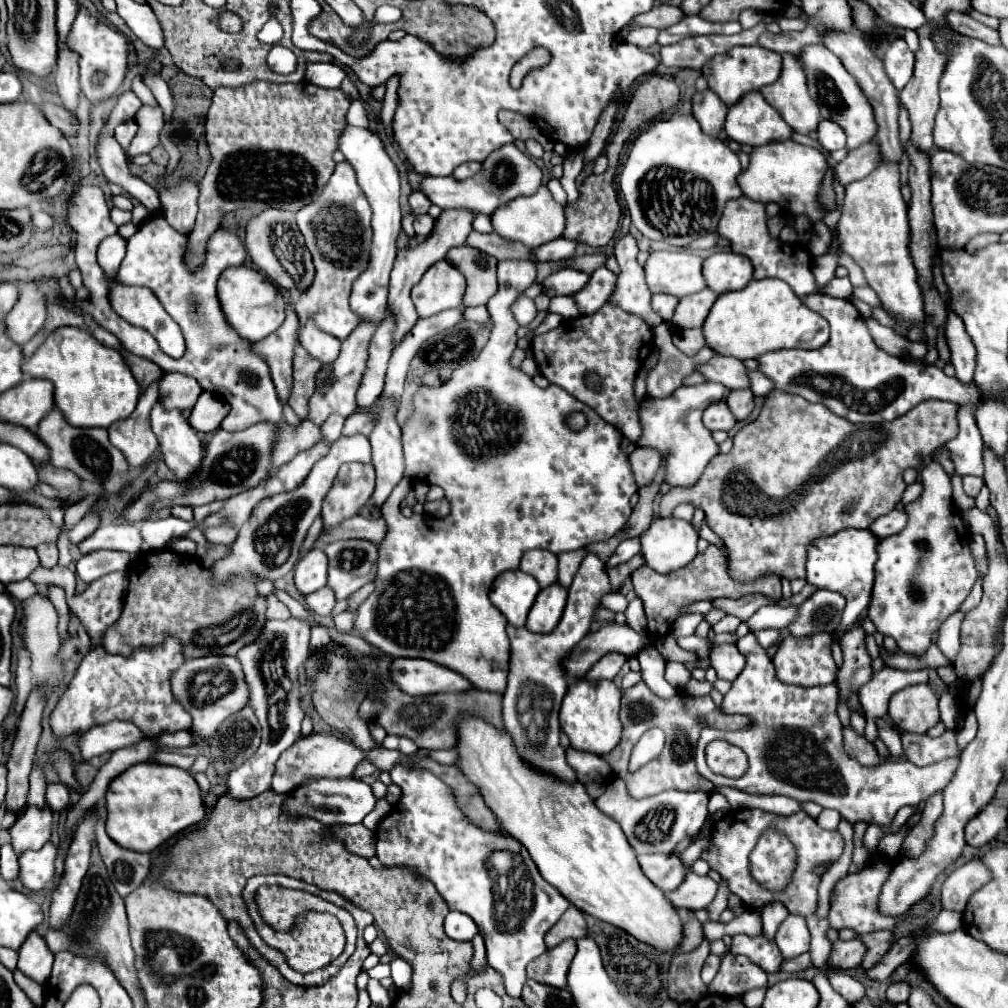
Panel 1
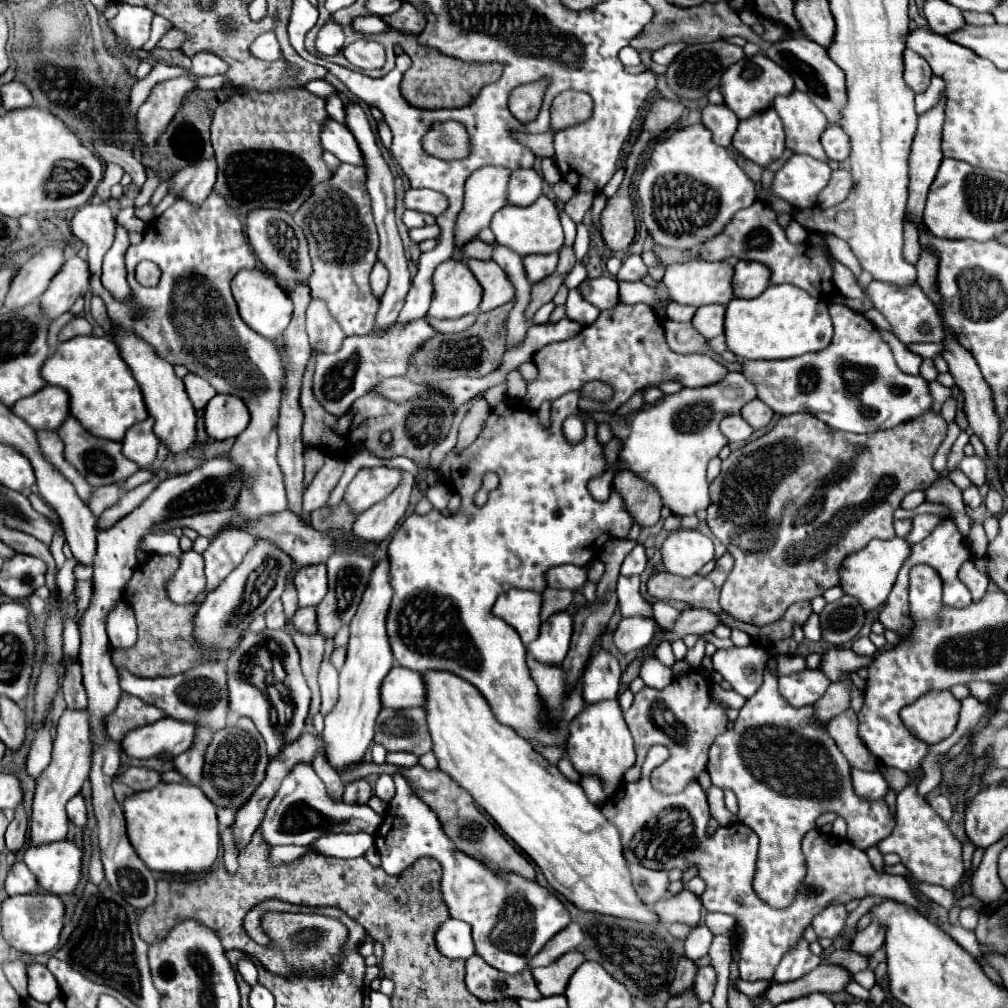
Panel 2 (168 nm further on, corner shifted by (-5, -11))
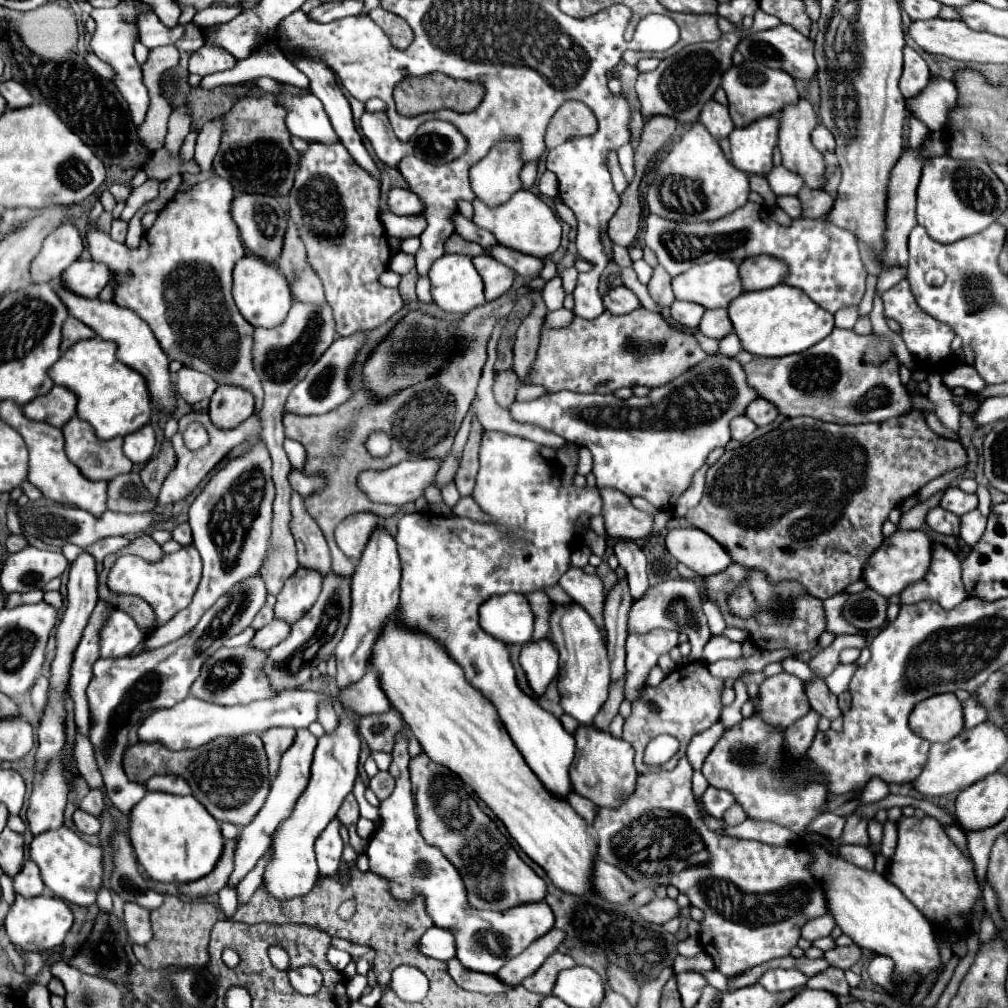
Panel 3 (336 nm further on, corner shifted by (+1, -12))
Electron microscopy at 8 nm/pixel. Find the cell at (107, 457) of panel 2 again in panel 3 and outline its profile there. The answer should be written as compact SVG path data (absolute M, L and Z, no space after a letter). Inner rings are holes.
M78 417L70 419L62 427L62 431L64 431L64 437L66 437L66 455L80 469L80 473L86 479L90 479L90 481L100 481L100 479L110 481L116 475L128 473L132 469L132 461L122 453L122 437L114 437L110 441L102 441L102 439L96 437L94 429L86 421L82 421Z

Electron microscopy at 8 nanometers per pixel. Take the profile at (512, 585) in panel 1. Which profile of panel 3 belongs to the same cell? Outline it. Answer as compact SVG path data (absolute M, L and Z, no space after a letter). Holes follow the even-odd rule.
M520 593L494 595L480 605L480 627L506 645L524 645L534 629L534 613Z

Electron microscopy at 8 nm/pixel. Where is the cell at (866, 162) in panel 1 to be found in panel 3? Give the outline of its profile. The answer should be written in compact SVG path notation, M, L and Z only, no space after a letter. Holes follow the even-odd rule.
M808 187L798 193L798 199L802 203L802 219L816 219L834 205L834 199L826 191L810 191Z

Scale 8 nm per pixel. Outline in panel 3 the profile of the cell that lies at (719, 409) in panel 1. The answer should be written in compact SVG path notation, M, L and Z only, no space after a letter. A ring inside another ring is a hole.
M746 415L736 417L736 419L732 419L732 423L730 423L732 439L744 439L744 437L748 437L750 433L754 433L754 429L756 429L756 423L750 421Z

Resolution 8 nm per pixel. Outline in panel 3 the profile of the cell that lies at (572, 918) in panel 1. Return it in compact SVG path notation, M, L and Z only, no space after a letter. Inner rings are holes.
M558 929L548 931L546 935L542 935L534 943L530 943L530 947L522 955L510 959L496 973L498 979L502 979L502 983L506 983L510 987L520 985L526 977L530 977L546 961L546 957L550 957L556 951L556 947L562 943L564 937L566 937L564 931L558 931Z

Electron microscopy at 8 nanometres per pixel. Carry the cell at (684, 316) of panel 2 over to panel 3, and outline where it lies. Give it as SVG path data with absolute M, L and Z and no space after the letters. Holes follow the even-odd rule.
M674 301L672 307L672 317L688 327L698 327L698 321L702 319L704 315L704 307L700 307L698 303L690 303L690 301Z

